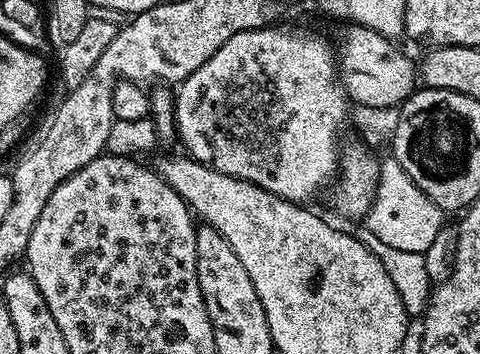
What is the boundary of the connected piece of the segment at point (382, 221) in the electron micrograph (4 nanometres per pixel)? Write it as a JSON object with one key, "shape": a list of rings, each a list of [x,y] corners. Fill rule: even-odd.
{"shape":[[[388,156],[381,161],[378,192],[366,215],[366,228],[374,232],[378,240],[401,252],[427,255],[444,226],[444,218],[446,211],[438,208],[438,204],[434,204],[434,200],[426,196],[426,192],[422,192],[422,188],[418,188],[418,184],[414,184],[410,176],[406,176],[406,168],[402,168],[396,158]]]}

